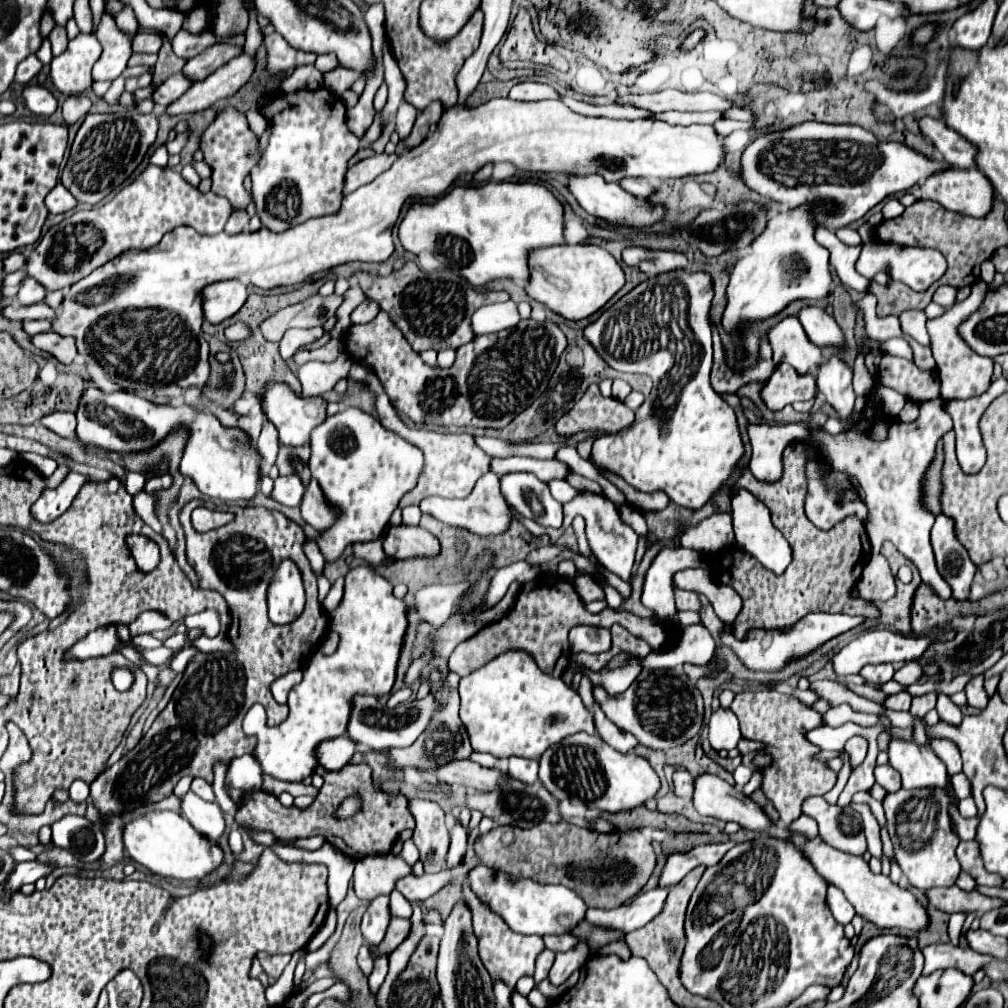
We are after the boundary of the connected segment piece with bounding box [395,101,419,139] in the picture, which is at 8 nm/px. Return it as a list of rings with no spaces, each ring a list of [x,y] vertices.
[[[403,101],[397,109],[397,133],[401,139],[405,139],[405,135],[409,135],[409,129],[413,127],[413,119],[417,117],[417,109],[413,105],[409,105],[407,101]]]

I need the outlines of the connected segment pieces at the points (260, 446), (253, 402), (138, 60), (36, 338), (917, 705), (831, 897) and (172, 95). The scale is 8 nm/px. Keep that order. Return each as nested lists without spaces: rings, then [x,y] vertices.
[[[265,423],[259,439],[257,439],[257,453],[261,457],[263,465],[273,465],[279,453],[279,439],[277,439],[277,431],[273,429],[271,423]]]
[[[257,397],[249,399],[240,398],[230,408],[237,415],[251,415],[261,410],[261,400]]]
[[[133,53],[131,59],[129,59],[129,67],[135,67],[135,65],[155,65],[157,61],[157,55],[147,55],[147,53]]]
[[[53,331],[33,335],[33,337],[31,337],[31,343],[33,343],[37,349],[53,355],[53,357],[55,357],[59,363],[63,363],[63,365],[69,365],[69,363],[75,359],[75,355],[77,355],[75,339],[61,337],[61,335],[57,335],[57,333],[53,333]]]
[[[933,691],[933,693],[927,693],[927,695],[919,695],[919,697],[913,697],[909,713],[911,713],[911,715],[919,715],[919,717],[925,717],[925,713],[929,713],[929,711],[935,707],[937,695],[939,695],[939,693],[935,693],[935,691]]]
[[[829,885],[829,889],[827,889],[827,905],[829,905],[833,917],[835,917],[841,925],[851,923],[851,919],[855,917],[853,905],[851,905],[851,903],[845,899],[845,895],[843,895],[837,887],[833,887],[833,885]]]
[[[175,73],[153,93],[153,101],[157,103],[157,107],[167,107],[175,99],[179,99],[191,85],[193,81],[185,73]]]

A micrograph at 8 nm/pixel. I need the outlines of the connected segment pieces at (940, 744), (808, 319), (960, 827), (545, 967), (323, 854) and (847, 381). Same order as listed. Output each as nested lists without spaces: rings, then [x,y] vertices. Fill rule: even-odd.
[[[929,737],[927,743],[931,745],[933,753],[945,763],[947,767],[947,773],[949,775],[955,775],[955,773],[961,773],[961,755],[959,755],[959,749],[957,745],[951,741],[951,739],[943,739],[943,737]]]
[[[809,305],[797,313],[797,319],[801,321],[807,337],[813,343],[817,343],[819,347],[843,349],[843,333],[837,327],[831,313],[827,313],[827,309],[817,307],[817,305]]]
[[[953,807],[953,827],[955,833],[961,839],[975,839],[977,833],[977,825],[979,825],[979,817],[971,817],[971,819],[963,819],[957,811],[957,807]]]
[[[543,949],[539,955],[537,955],[537,961],[535,961],[535,983],[541,983],[543,979],[547,979],[547,973],[553,965],[553,959],[555,959],[555,953],[549,951],[549,949]]]
[[[327,843],[317,851],[305,851],[305,849],[295,849],[295,847],[273,847],[273,849],[283,861],[289,861],[289,863],[305,861],[305,863],[327,865],[329,870],[327,895],[329,895],[331,909],[335,909],[345,899],[349,881],[353,877],[355,861],[351,861],[347,855],[341,855],[341,851],[337,851],[337,847]]]
[[[829,357],[817,367],[817,391],[841,417],[849,417],[855,405],[851,377],[853,371],[839,357]]]

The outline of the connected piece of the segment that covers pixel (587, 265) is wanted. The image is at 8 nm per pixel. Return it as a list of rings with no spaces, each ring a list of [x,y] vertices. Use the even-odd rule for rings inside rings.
[[[553,245],[529,251],[529,281],[525,291],[531,299],[547,305],[569,321],[579,321],[599,311],[621,287],[625,273],[599,245]]]

